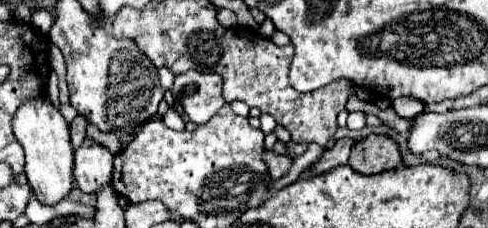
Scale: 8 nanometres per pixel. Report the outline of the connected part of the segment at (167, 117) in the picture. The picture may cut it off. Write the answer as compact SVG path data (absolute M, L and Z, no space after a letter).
M169 107L169 111L163 115L163 123L165 123L167 127L175 129L175 131L183 131L183 129L185 129L185 121L181 119L181 115L179 115L173 107Z

